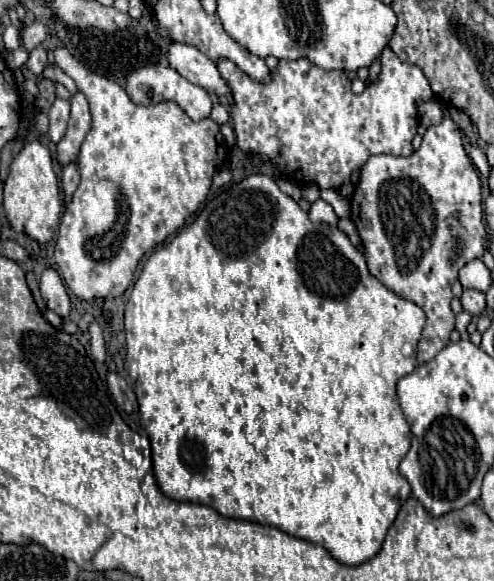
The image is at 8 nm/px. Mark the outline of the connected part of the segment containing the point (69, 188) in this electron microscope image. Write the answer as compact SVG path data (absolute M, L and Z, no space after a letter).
M70 163L62 169L62 189L64 189L64 201L68 203L80 183L80 171L76 163Z

